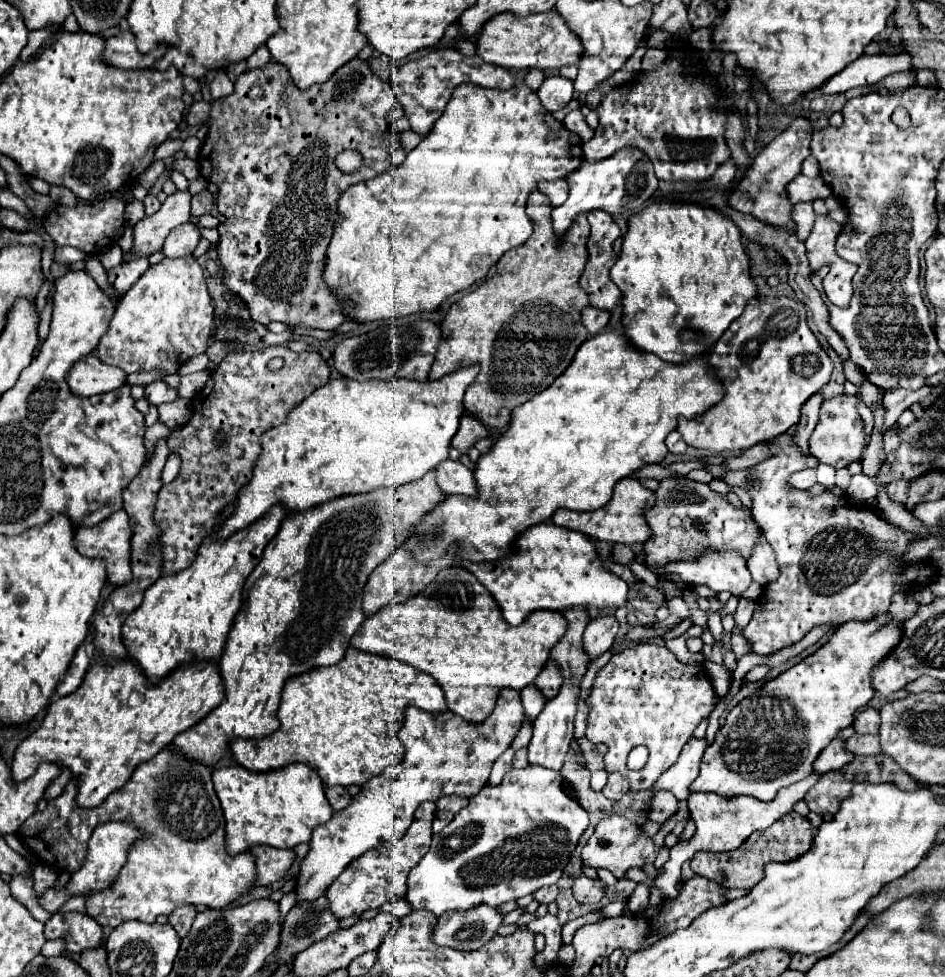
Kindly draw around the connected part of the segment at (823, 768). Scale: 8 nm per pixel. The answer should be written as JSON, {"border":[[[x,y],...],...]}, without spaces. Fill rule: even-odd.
{"border":[[[836,737],[814,761],[814,771],[812,773],[828,773],[828,771],[836,771],[842,769],[846,763],[850,763],[850,759],[854,759],[854,755],[850,751],[846,751],[844,747],[844,739]]]}

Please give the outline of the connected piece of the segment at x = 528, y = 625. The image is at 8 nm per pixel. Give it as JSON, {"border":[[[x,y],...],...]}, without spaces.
{"border":[[[454,567],[442,571],[442,583],[434,581],[418,595],[412,595],[408,601],[386,605],[374,615],[366,617],[360,629],[352,635],[350,647],[366,653],[390,655],[434,677],[440,683],[446,705],[452,713],[460,715],[470,723],[482,723],[492,713],[500,689],[510,687],[520,691],[526,685],[534,683],[538,671],[542,671],[544,663],[550,657],[550,649],[560,641],[564,631],[566,619],[558,611],[534,611],[518,627],[510,627],[502,619],[500,607],[498,603],[494,603],[494,597],[486,591],[486,587],[482,587],[470,571]]]}

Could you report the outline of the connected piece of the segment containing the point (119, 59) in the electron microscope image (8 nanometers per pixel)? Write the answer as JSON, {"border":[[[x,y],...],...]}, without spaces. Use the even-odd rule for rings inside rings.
{"border":[[[126,31],[126,33],[118,33],[106,39],[104,57],[108,63],[114,63],[114,67],[148,69],[158,61],[158,57],[166,53],[166,49],[168,45],[158,45],[154,51],[140,53],[136,47],[136,37],[130,31]]]}

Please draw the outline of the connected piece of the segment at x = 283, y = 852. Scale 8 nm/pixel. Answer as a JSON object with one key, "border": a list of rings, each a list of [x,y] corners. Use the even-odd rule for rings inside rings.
{"border":[[[252,847],[250,853],[256,857],[258,877],[254,885],[270,885],[280,881],[294,861],[292,849],[276,849],[276,847]]]}

